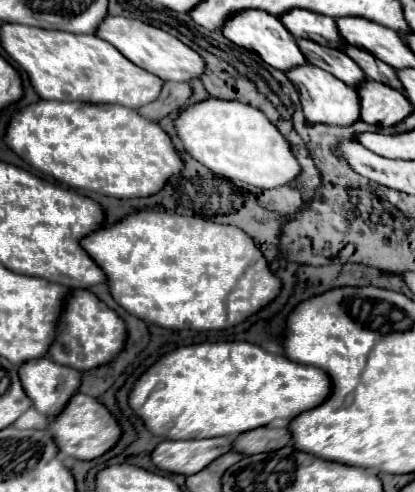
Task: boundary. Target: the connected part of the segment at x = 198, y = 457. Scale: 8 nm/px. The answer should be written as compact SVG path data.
M234 438L208 440L164 440L152 452L152 462L164 472L192 476L204 470L212 460L232 450Z

